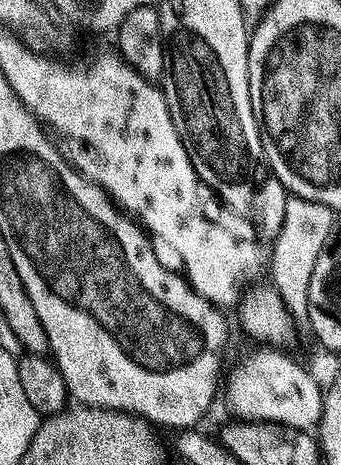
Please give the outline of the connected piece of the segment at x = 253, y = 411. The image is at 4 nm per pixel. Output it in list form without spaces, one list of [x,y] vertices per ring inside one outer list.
[[[256,349],[252,351],[236,368],[228,379],[228,403],[232,406],[232,415],[237,420],[256,420],[258,422],[281,423],[294,429],[309,431],[320,422],[320,414],[324,412],[322,387],[304,367],[299,367],[294,360],[280,349]]]

